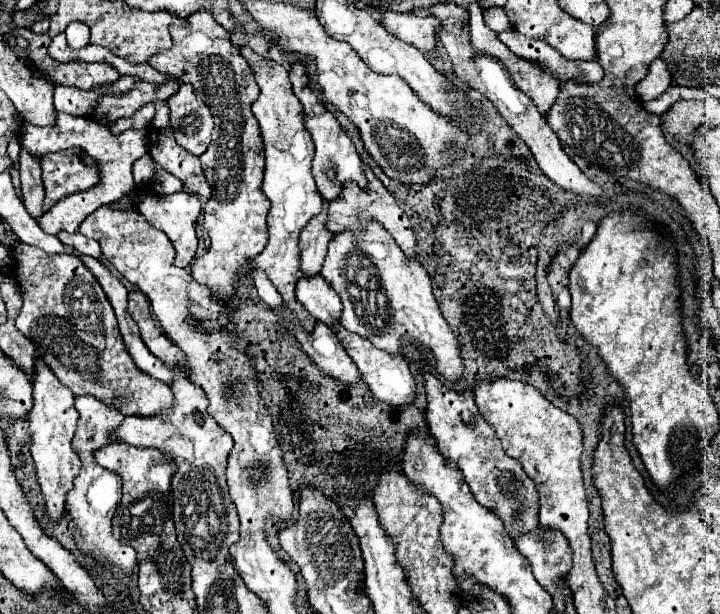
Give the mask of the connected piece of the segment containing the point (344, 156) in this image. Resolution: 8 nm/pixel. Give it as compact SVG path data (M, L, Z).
M295 64L289 72L289 78L293 82L293 92L295 96L301 100L303 104L303 112L305 112L305 128L311 134L313 142L315 142L315 158L313 158L313 178L317 184L319 194L331 202L337 200L341 196L341 190L345 186L345 182L355 182L361 190L367 190L367 178L363 174L361 168L361 158L353 146L353 142L349 140L349 136L341 130L339 122L333 118L331 112L325 110L325 106L321 104L321 100L309 90L307 86L307 76L305 76L305 68L301 64Z

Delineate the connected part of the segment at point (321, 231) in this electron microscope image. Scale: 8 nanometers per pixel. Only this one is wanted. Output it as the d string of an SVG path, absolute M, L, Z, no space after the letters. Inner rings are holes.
M327 202L323 204L323 212L317 214L307 222L307 226L301 230L299 236L299 278L311 278L317 276L325 254L327 254L327 244L333 238L333 234L325 228L325 216L327 216Z

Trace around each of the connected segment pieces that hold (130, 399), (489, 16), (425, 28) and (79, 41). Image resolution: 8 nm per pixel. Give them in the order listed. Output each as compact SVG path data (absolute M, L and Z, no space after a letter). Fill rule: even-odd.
M21 244L21 246L15 246L13 258L15 258L15 262L17 262L17 266L15 266L15 282L17 282L17 286L19 286L19 290L21 290L21 298L23 298L23 308L21 308L21 312L19 312L17 320L15 320L15 326L17 326L17 330L19 330L25 338L29 338L29 340L35 344L35 348L39 350L39 358L51 368L51 372L59 378L61 384L65 384L65 386L67 386L73 394L77 394L77 396L79 396L79 394L89 394L89 396L93 396L93 398L99 398L103 404L107 404L107 406L119 410L123 416L143 416L143 418L149 418L149 416L159 416L159 414L167 412L167 410L173 406L175 398L173 398L171 388L169 388L167 384L163 384L163 382L159 382L159 380L155 380L155 378L143 374L137 366L133 366L131 356L127 354L127 350L125 350L125 346L123 346L123 340L119 338L119 328L117 328L117 322L115 322L115 312L111 310L111 304L109 304L109 300L107 300L103 288L99 286L97 278L91 274L91 270L87 270L87 266L79 260L79 256L75 256L75 254L45 254L43 250L39 250L39 248L35 248L35 246L25 246L25 244Z
M499 6L483 8L483 20L485 20L485 24L487 24L493 32L513 30L513 24L509 22L509 18L507 18L505 10L503 10L503 8L499 8Z
M379 10L381 14L381 24L385 30L399 40L405 40L425 54L435 56L435 40L437 32L441 30L441 22L435 16L417 16L413 12L389 12L389 10Z
M71 22L65 30L67 44L73 50L81 50L83 46L89 44L89 28L83 22Z

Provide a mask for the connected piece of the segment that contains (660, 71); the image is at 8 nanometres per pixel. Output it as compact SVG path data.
M657 58L651 66L649 66L649 74L637 84L637 96L647 102L653 100L657 96L661 96L663 92L667 92L667 88L673 84L673 78L669 74L667 62L663 58Z

